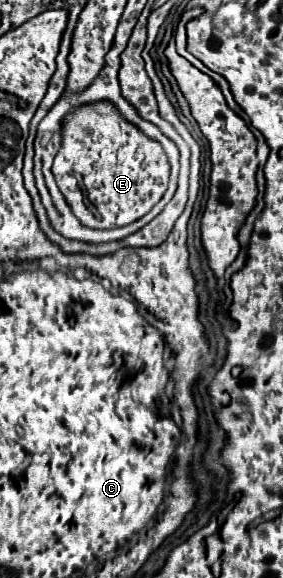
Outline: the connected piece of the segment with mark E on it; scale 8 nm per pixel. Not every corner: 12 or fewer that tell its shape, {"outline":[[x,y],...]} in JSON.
{"outline":[[97,100],[67,112],[55,160],[85,226],[145,216],[169,180],[163,146]]}

